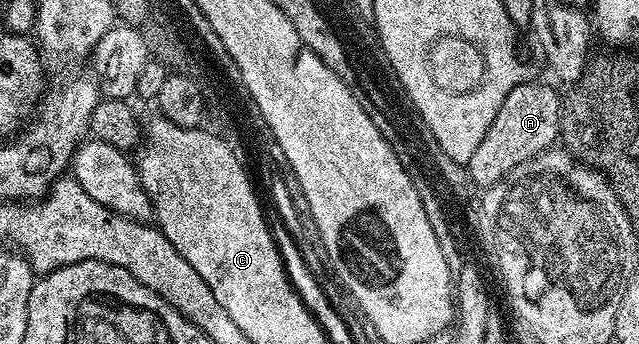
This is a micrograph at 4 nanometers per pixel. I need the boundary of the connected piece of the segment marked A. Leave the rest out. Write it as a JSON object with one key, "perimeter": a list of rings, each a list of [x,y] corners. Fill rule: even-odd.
{"perimeter":[[[523,81],[507,93],[503,105],[499,105],[499,113],[495,113],[495,121],[491,121],[491,129],[479,141],[479,149],[469,162],[469,175],[478,188],[484,189],[497,183],[511,169],[523,165],[540,151],[548,151],[558,142],[561,134],[562,96],[557,96],[553,87],[540,87],[537,83]]]}

